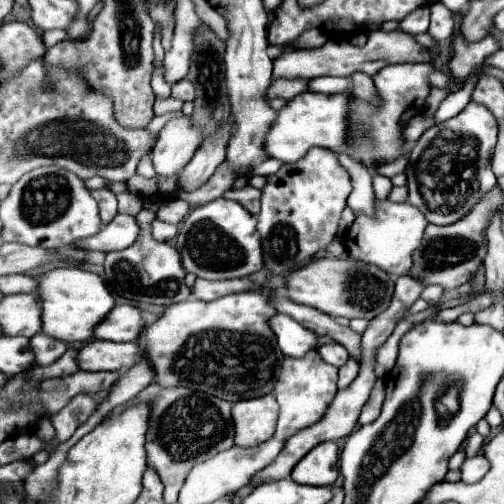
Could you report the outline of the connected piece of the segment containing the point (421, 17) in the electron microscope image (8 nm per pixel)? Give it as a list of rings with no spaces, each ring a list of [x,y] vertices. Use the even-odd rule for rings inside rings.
[[[423,6],[423,8],[417,8],[413,10],[409,16],[405,16],[401,22],[399,22],[401,30],[411,34],[411,36],[417,36],[417,34],[425,34],[427,28],[429,28],[429,8]]]

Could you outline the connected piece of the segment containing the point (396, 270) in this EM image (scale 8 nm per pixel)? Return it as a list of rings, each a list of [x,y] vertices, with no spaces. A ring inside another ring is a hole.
[[[377,200],[373,216],[357,216],[347,238],[345,246],[353,260],[363,260],[369,264],[375,264],[383,268],[389,274],[403,276],[411,268],[411,252],[419,248],[419,242],[423,240],[423,232],[427,228],[425,216],[415,210],[409,202],[395,204],[389,200]]]

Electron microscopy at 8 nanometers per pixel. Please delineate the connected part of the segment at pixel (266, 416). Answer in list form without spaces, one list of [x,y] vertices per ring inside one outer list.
[[[273,394],[235,402],[233,404],[235,444],[247,448],[257,446],[257,442],[267,442],[275,434],[277,418],[279,404]]]

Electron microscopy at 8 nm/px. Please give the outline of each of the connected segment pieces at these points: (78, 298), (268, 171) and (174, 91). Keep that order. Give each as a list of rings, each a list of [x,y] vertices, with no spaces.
[[[63,266],[39,278],[37,296],[41,298],[43,332],[63,342],[87,342],[93,338],[95,326],[113,310],[115,300],[101,276],[79,266]]]
[[[271,158],[261,163],[256,168],[254,168],[253,172],[251,172],[251,176],[253,175],[268,176],[275,174],[280,169],[282,164],[283,163],[280,162],[279,160]]]
[[[181,80],[181,82],[173,84],[173,88],[171,88],[171,96],[173,96],[173,98],[179,98],[179,100],[183,100],[183,102],[193,100],[193,98],[195,98],[193,84],[191,84],[189,80]]]

